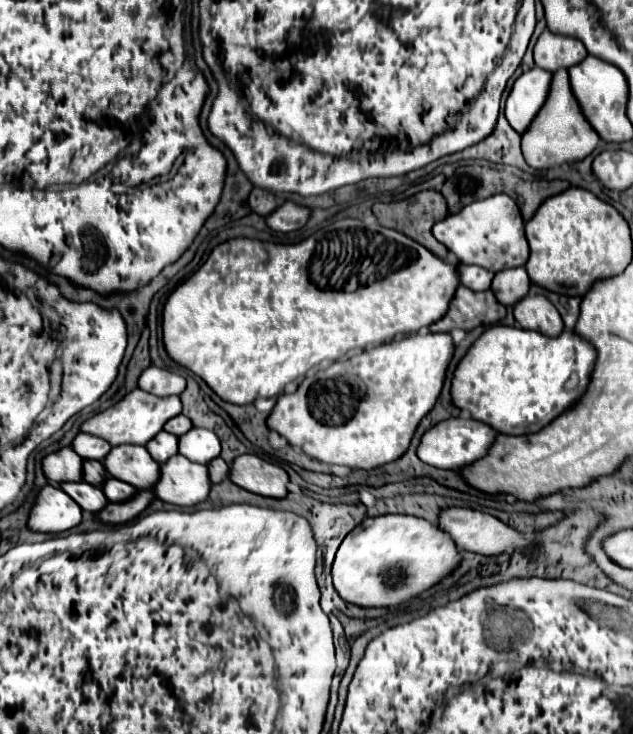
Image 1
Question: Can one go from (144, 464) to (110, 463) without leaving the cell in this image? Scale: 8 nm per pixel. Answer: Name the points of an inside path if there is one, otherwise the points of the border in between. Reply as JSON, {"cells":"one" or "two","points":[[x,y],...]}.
{"cells":"one","points":[[127,466]]}

